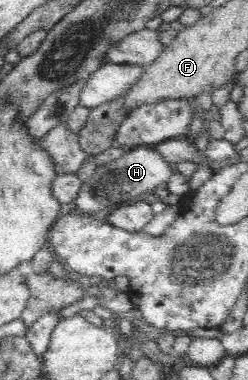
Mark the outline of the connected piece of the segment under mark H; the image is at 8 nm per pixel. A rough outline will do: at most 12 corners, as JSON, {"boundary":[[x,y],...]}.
{"boundary":[[152,146],[97,166],[73,205],[92,216],[174,174]]}

